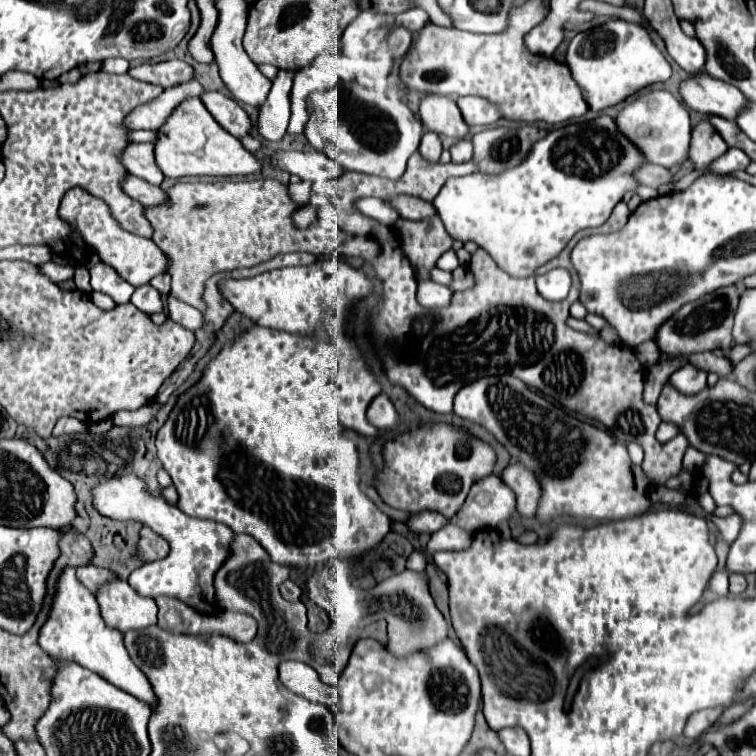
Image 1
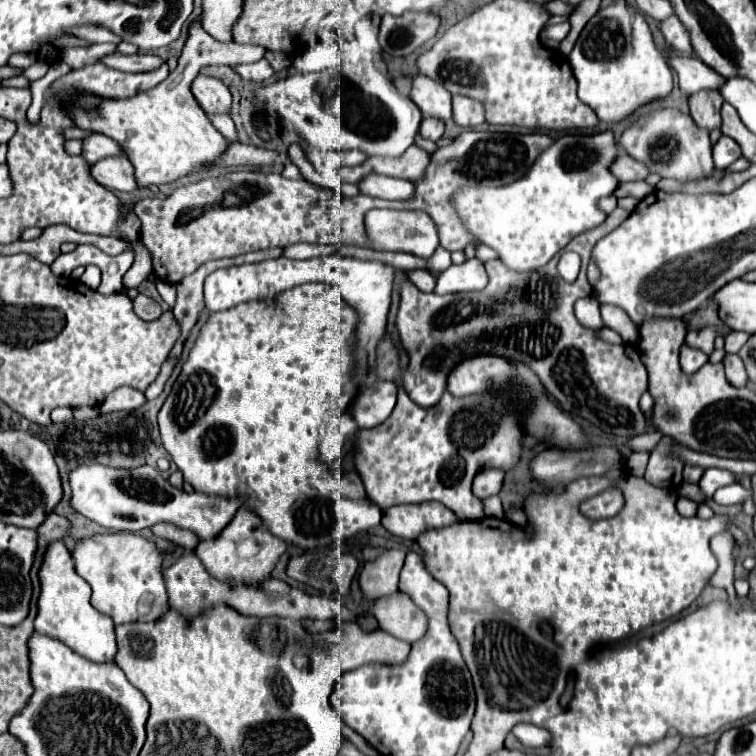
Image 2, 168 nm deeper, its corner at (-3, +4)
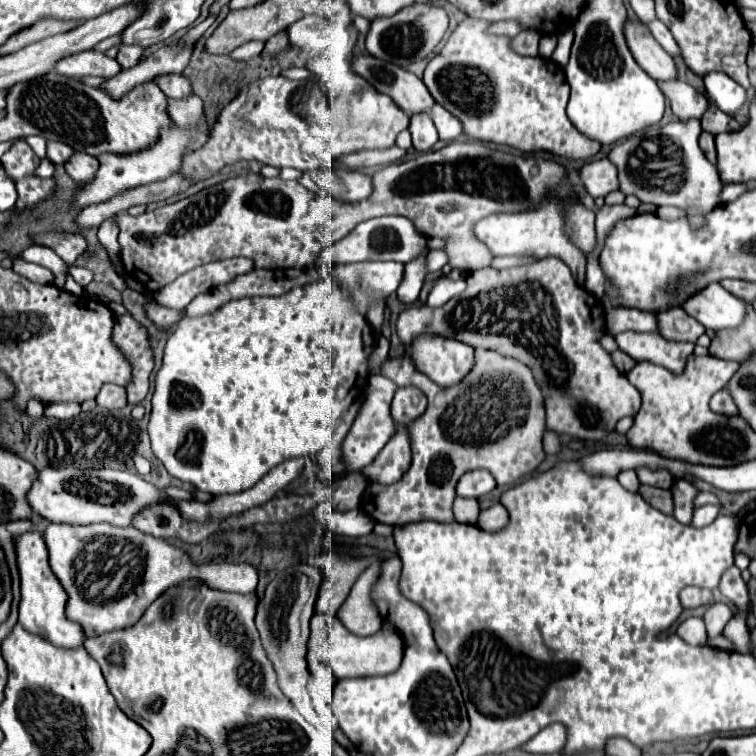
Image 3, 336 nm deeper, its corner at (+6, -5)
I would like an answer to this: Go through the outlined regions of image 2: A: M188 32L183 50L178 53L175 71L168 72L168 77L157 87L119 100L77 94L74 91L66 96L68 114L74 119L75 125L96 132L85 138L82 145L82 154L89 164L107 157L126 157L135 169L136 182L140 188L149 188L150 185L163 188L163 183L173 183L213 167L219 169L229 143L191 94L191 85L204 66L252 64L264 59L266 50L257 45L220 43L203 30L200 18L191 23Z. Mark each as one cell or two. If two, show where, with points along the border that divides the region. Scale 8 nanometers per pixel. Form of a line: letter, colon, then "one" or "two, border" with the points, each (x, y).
A: two, border (96, 133), (102, 133), (112, 138), (126, 156)

